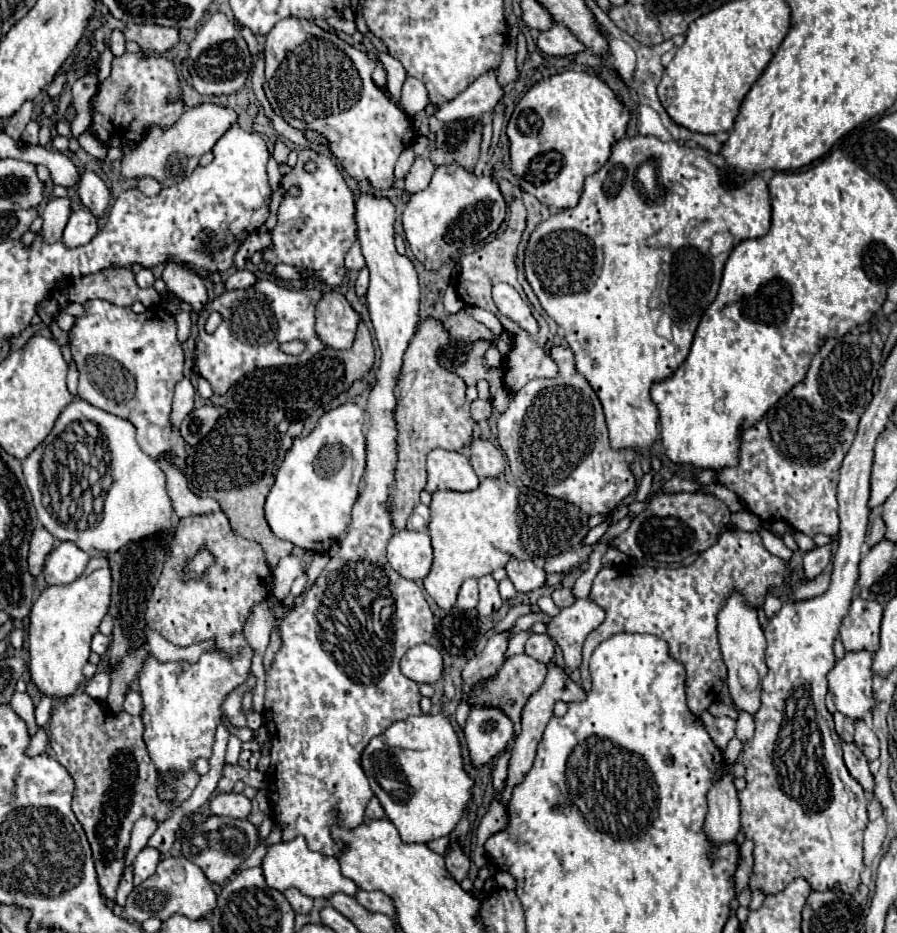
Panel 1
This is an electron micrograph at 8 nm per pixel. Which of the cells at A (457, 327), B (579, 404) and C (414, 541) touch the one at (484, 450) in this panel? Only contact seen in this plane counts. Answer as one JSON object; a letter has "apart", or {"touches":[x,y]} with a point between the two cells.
{"A":"apart","B":{"touches":[505,455]},"C":"apart"}

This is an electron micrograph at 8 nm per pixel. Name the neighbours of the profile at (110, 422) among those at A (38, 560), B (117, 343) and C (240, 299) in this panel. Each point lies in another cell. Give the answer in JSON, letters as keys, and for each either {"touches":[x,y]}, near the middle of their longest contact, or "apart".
{"A":{"touches":[48,531]},"B":{"touches":[123,419]},"C":"apart"}

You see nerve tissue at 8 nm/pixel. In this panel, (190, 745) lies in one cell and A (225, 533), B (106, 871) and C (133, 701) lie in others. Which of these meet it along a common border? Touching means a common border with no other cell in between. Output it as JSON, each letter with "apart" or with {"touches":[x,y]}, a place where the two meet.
{"A":{"touches":[227,656]},"B":{"touches":[147,749]},"C":{"touches":[142,702]}}

